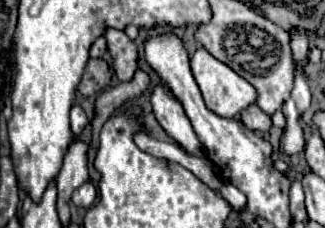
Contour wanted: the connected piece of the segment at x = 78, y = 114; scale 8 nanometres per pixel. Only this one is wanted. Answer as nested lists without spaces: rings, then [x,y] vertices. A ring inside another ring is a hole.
[[[74,105],[74,107],[72,107],[72,111],[70,111],[70,125],[72,125],[72,133],[74,133],[76,137],[80,137],[82,131],[84,131],[84,127],[88,125],[86,113],[84,113],[84,109],[82,109],[80,105]]]

